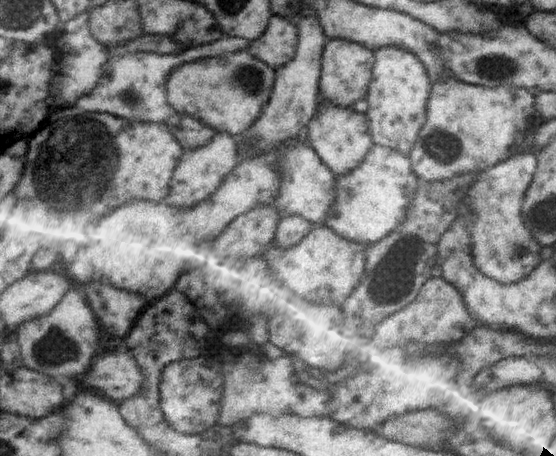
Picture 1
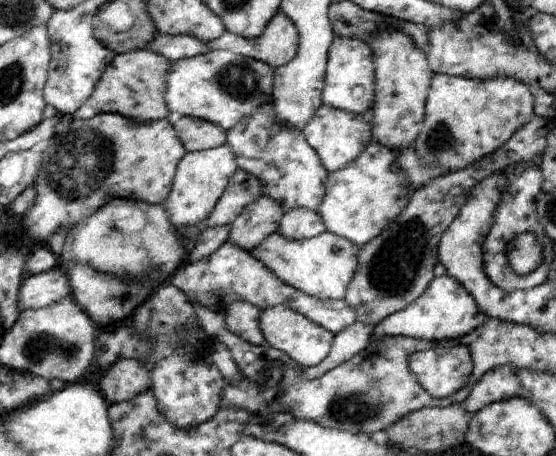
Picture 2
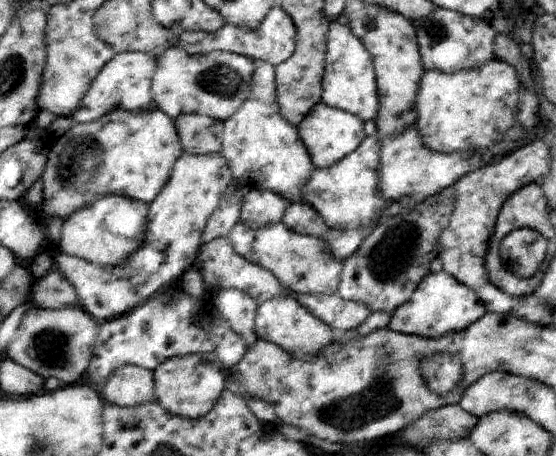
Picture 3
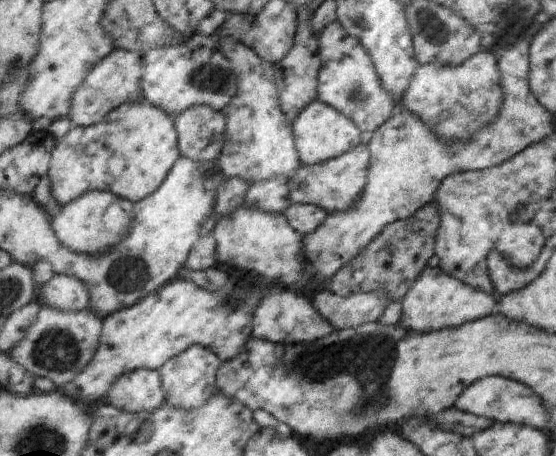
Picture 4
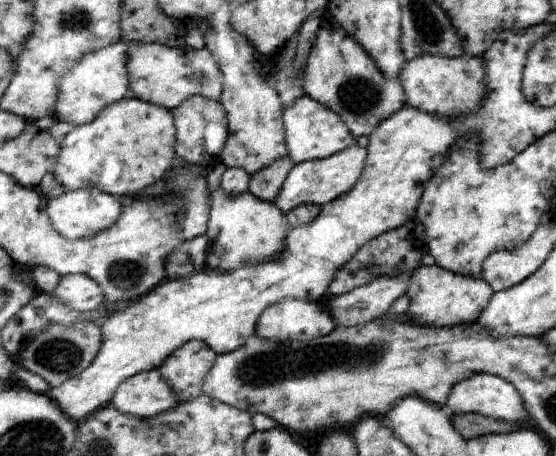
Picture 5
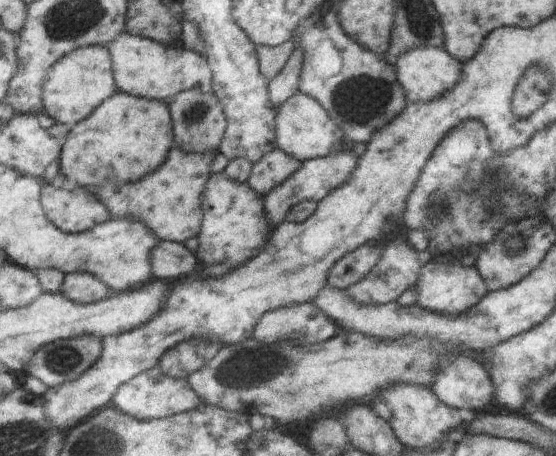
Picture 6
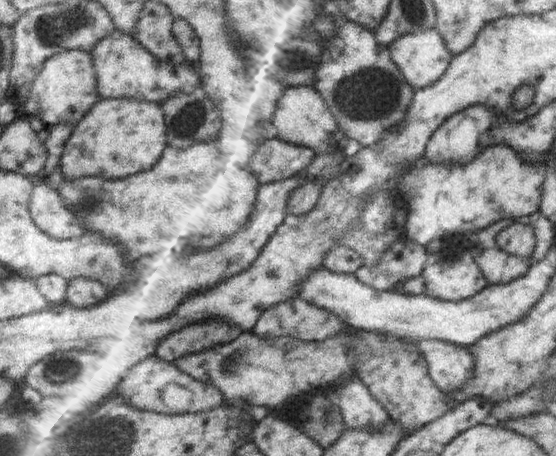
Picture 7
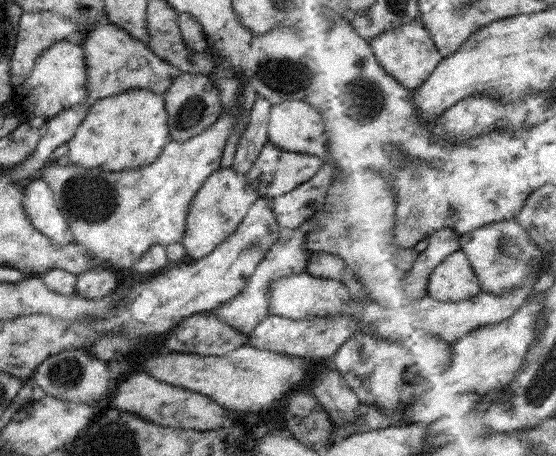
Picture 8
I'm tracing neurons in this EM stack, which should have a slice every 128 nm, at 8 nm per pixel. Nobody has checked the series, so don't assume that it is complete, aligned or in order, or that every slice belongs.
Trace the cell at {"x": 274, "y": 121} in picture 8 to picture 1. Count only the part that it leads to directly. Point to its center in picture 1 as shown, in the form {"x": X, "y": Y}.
{"x": 341, "y": 136}

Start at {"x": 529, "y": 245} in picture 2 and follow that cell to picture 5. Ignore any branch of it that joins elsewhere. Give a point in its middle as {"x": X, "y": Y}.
{"x": 470, "y": 211}

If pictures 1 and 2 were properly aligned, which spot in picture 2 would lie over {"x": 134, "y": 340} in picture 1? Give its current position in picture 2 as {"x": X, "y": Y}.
{"x": 128, "y": 338}

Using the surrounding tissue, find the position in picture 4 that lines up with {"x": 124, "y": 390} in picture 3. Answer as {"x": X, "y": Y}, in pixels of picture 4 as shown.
{"x": 124, "y": 390}

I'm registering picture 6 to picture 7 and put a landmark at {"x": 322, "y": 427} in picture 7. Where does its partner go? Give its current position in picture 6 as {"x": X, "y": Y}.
{"x": 318, "y": 435}

